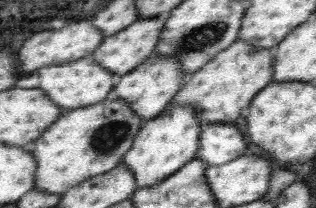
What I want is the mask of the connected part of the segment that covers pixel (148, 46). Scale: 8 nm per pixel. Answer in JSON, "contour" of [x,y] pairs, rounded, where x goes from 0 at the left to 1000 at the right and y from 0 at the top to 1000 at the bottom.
{"contour":[[[503,82],[484,91],[434,91],[427,111],[402,120],[396,139],[370,149],[364,168],[329,173],[313,226],[288,260],[297,303],[320,327],[351,341],[370,375],[421,341],[459,284],[494,250],[494,216],[509,178],[516,101]]]}

